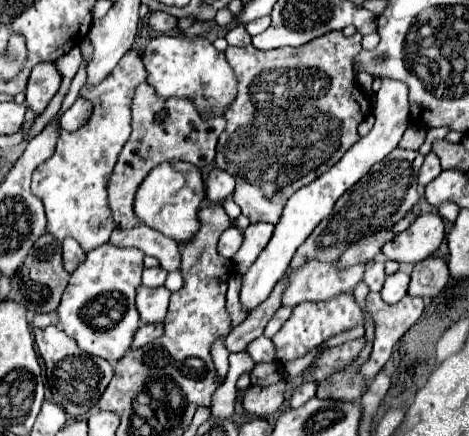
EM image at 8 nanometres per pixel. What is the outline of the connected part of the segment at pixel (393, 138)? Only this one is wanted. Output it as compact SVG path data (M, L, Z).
M384 78L380 90L376 92L376 104L374 104L376 122L374 122L372 130L364 138L360 138L342 156L342 160L338 160L326 174L318 176L314 182L310 182L308 186L300 188L296 194L290 196L288 204L282 212L282 218L274 228L274 234L272 234L268 246L262 250L262 254L256 258L256 262L250 266L250 270L244 274L240 304L246 312L252 312L258 304L262 304L270 296L274 284L286 272L286 268L288 268L294 252L298 250L298 246L310 236L310 232L322 222L322 218L326 218L332 212L334 202L350 186L354 186L362 176L366 176L374 162L386 158L398 146L404 130L408 128L408 114L410 114L410 110L408 110L408 88L398 80Z

